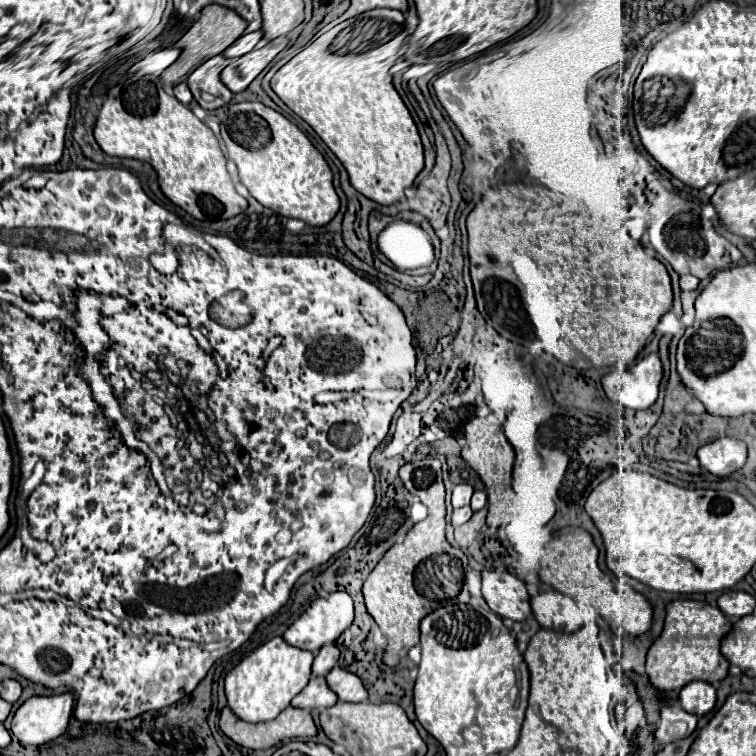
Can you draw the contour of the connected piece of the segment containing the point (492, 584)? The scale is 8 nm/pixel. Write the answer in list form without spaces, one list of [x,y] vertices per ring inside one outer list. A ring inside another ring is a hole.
[[[482,571],[482,591],[488,607],[502,619],[524,621],[532,613],[524,581],[508,571]]]

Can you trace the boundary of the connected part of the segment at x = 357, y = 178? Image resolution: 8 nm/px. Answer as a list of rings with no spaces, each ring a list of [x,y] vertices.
[[[374,9],[368,13],[360,13],[358,17],[350,17],[332,27],[330,31],[318,35],[298,55],[294,55],[286,65],[282,65],[270,81],[272,91],[298,117],[302,117],[330,147],[330,151],[340,159],[340,163],[348,171],[352,187],[380,205],[392,205],[400,201],[404,197],[404,189],[408,189],[414,183],[416,175],[424,167],[422,143],[416,123],[412,121],[410,111],[396,93],[390,75],[390,67],[398,59],[398,49],[404,43],[404,39],[404,15],[400,11]]]

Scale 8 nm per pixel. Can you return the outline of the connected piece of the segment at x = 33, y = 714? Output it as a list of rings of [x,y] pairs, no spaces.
[[[74,693],[32,695],[14,713],[10,733],[24,745],[44,745],[66,733],[74,715]]]

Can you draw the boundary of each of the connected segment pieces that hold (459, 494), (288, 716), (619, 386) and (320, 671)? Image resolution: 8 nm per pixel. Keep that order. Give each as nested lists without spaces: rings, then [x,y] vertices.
[[[460,483],[454,487],[452,491],[452,505],[454,507],[464,507],[464,505],[470,505],[470,497],[472,497],[474,489],[468,485],[468,483]]]
[[[292,705],[270,723],[246,723],[238,719],[230,707],[224,707],[220,713],[220,729],[234,743],[248,749],[270,749],[286,739],[316,735],[316,725],[310,711]]]
[[[650,353],[630,367],[612,369],[602,377],[602,387],[612,401],[628,409],[648,409],[658,399],[662,377],[660,357]]]
[[[324,645],[314,659],[312,675],[328,675],[330,669],[338,663],[338,657],[340,657],[340,651],[336,645]]]

